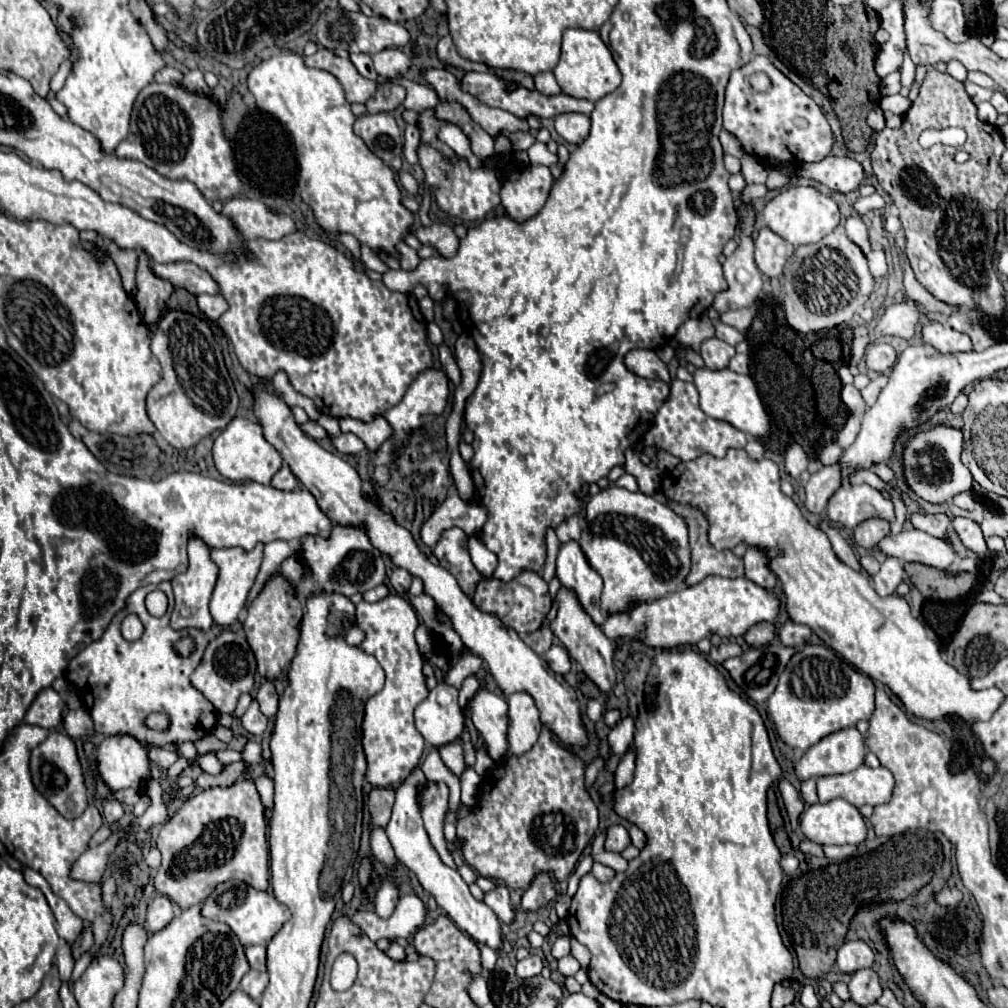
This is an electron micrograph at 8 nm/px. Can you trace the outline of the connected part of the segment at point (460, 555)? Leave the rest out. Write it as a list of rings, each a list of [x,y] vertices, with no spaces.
[[[457,527],[447,529],[433,553],[439,559],[439,565],[445,567],[459,581],[459,587],[471,597],[477,581],[481,579],[481,573],[477,573],[477,569],[473,567],[473,563],[469,559],[465,539],[467,537],[461,529],[457,529]]]

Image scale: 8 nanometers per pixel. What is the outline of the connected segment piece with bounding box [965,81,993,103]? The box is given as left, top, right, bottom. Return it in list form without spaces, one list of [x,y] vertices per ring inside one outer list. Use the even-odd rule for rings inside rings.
[[[967,81],[967,83],[965,83],[965,89],[967,89],[969,97],[973,99],[973,103],[989,101],[989,99],[991,99],[991,93],[993,93],[993,89],[983,89],[983,87],[977,87],[977,85],[973,85],[971,81]]]

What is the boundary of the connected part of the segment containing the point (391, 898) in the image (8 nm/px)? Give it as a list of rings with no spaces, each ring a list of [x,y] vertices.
[[[385,879],[385,881],[381,883],[381,887],[377,889],[377,895],[375,895],[375,901],[373,901],[375,913],[377,913],[379,917],[383,917],[383,919],[389,917],[389,915],[393,913],[393,909],[395,909],[397,899],[399,899],[397,887],[391,885],[389,879]]]

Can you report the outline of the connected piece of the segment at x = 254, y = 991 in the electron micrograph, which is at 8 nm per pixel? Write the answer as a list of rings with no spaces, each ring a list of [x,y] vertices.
[[[251,969],[251,971],[241,979],[241,989],[243,989],[253,1001],[259,1001],[261,995],[263,995],[263,991],[265,991],[265,987],[267,987],[267,983],[269,983],[267,973],[257,973],[257,971]]]

